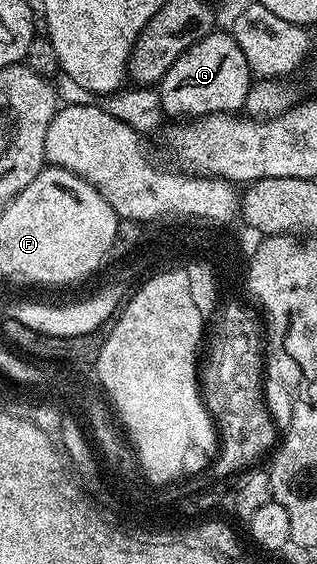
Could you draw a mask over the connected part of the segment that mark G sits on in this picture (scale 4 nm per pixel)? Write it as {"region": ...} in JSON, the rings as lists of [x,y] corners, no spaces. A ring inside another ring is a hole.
{"region":[[[229,30],[210,31],[187,51],[180,53],[176,61],[172,61],[172,69],[164,73],[156,90],[162,102],[162,110],[167,116],[201,117],[241,112],[241,107],[247,106],[252,90],[252,76],[244,57],[244,49],[240,49]]]}

